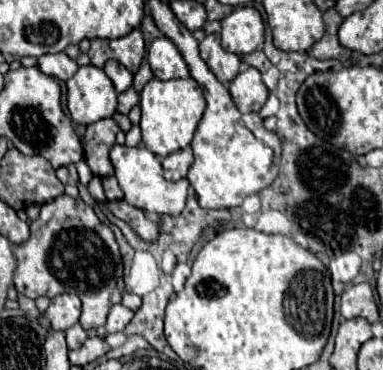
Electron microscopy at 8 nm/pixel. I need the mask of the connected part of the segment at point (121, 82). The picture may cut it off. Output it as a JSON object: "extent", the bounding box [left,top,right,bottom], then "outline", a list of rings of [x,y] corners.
{"extent":[103,60,133,92],"outline":[[[109,60],[103,70],[105,70],[105,74],[111,78],[111,82],[113,82],[113,86],[115,86],[117,92],[125,92],[125,90],[131,88],[131,84],[133,84],[133,74],[131,74],[123,64],[119,64],[119,62],[115,62],[115,60]]]}

